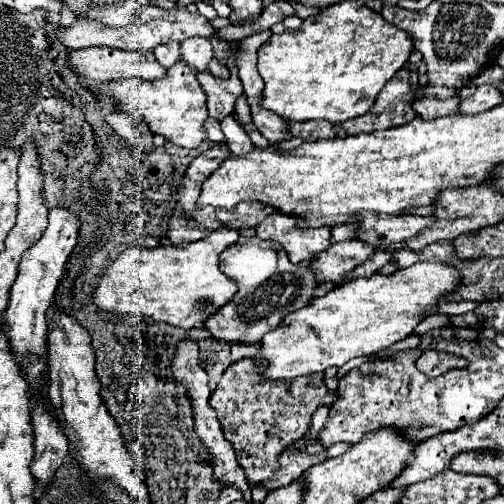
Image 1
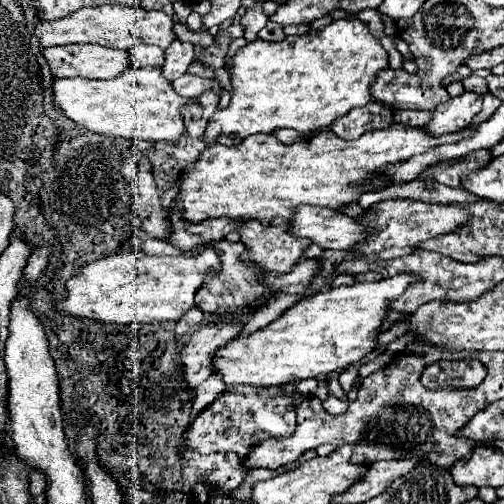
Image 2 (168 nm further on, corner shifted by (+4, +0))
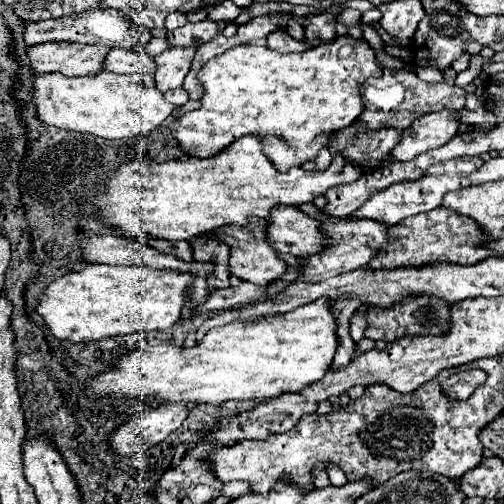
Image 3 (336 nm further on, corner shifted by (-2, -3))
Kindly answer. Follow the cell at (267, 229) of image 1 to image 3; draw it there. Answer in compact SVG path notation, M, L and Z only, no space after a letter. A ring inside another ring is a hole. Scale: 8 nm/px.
M252 219L246 227L228 225L208 233L210 239L220 239L230 247L230 277L238 277L240 281L250 281L254 285L268 285L286 271L286 263L278 259L278 253L266 241L266 227L266 219Z

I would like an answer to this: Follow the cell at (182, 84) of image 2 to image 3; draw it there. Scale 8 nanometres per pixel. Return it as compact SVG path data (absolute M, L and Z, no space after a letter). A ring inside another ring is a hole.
M176 89L176 91L168 91L168 93L164 93L164 99L166 99L168 103L180 107L180 105L184 105L184 103L188 101L188 93L186 93L184 89Z

